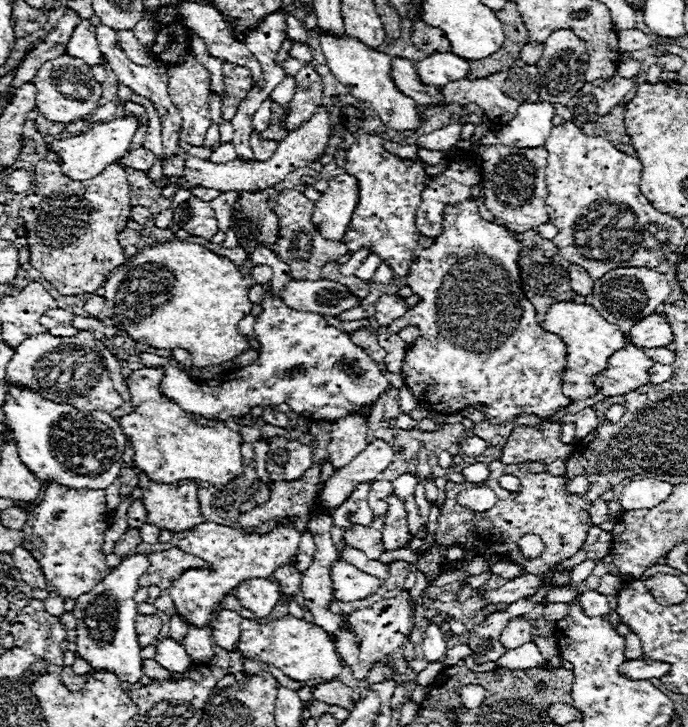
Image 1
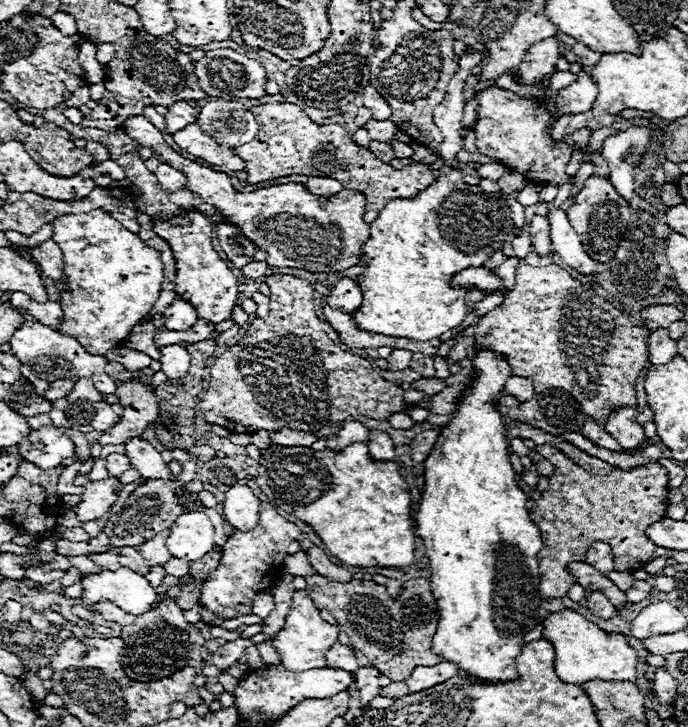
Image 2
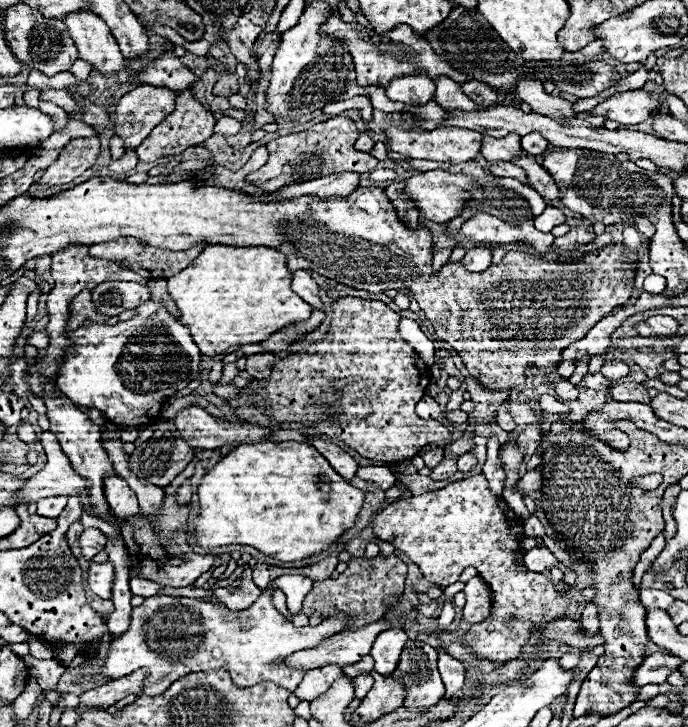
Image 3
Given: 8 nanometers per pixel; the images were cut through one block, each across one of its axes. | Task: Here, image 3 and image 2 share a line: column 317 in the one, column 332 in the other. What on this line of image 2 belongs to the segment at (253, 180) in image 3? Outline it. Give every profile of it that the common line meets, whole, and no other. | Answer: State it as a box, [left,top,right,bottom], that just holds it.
[234,102,436,224]

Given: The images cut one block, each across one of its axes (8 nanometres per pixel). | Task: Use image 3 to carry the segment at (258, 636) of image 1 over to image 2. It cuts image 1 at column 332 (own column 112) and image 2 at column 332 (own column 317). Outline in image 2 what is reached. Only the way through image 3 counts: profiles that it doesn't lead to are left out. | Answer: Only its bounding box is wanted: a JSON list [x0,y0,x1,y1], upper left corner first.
[270,590,338,672]

